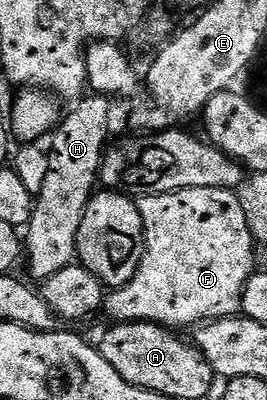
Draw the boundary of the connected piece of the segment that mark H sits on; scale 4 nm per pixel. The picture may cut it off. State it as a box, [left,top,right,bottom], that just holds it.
[26,95,112,283]

